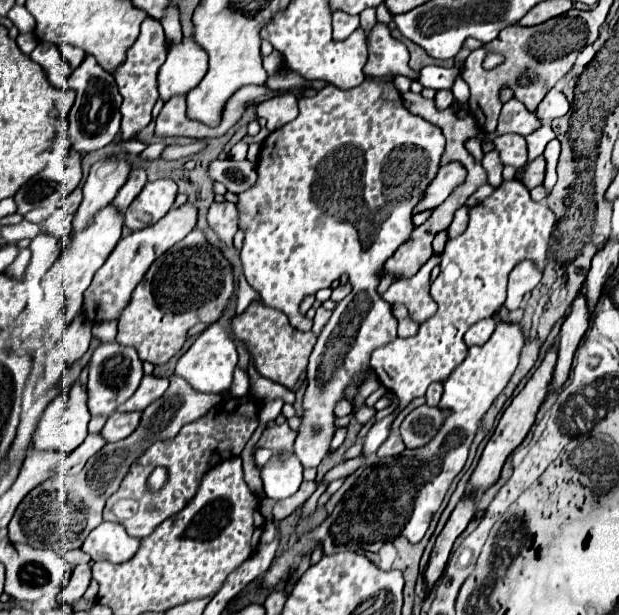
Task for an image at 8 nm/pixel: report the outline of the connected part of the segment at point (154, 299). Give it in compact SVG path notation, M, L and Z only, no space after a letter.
M195 228L151 264L117 318L117 342L133 346L143 362L167 364L185 344L187 330L197 322L217 322L233 294L235 278L229 260Z

